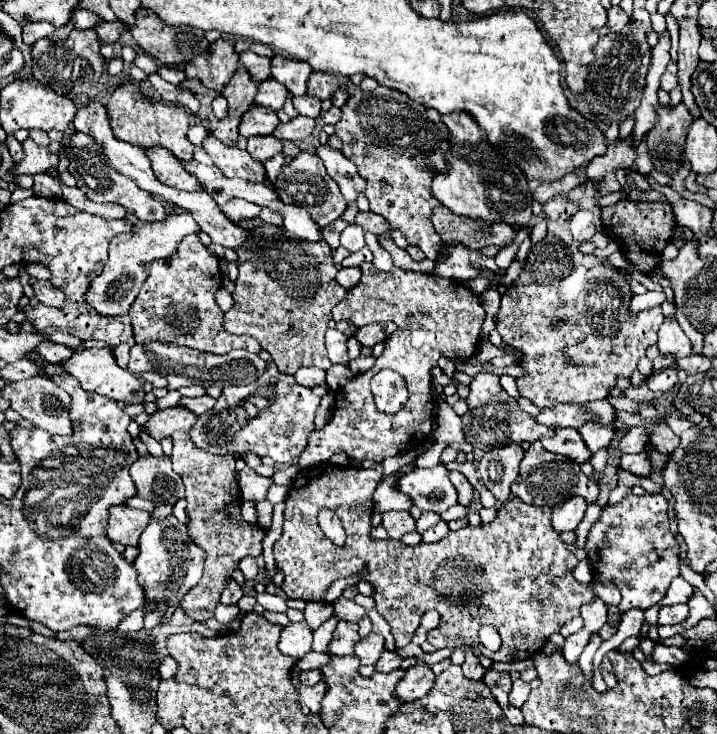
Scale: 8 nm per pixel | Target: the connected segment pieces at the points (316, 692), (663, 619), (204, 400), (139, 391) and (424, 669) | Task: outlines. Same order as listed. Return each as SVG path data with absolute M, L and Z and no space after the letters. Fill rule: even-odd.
M316 683L312 687L300 687L298 689L298 707L306 715L316 715L318 713L318 705L322 701L322 693L324 693L324 685L322 683Z
M664 605L664 607L660 607L658 623L660 625L676 625L676 623L682 623L686 617L688 617L686 605Z
M202 395L202 397L182 397L180 399L180 407L186 407L188 411L192 411L194 415L202 415L202 413L206 413L208 409L212 409L212 405L216 403L216 399L214 397L210 397L210 395Z
M96 347L84 349L64 361L60 361L60 365L64 367L66 373L74 375L80 381L82 389L86 389L86 391L92 391L92 393L98 393L98 395L104 395L104 397L110 397L110 399L122 401L122 403L144 403L142 381L134 373L130 373L130 369L120 369L116 365L116 359L110 349L96 349Z
M418 663L410 669L406 669L404 679L396 685L396 699L402 703L416 701L418 697L424 697L430 691L430 685L434 685L434 673L426 663Z

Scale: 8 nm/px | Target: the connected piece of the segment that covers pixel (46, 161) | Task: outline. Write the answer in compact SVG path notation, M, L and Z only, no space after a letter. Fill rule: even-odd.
M26 139L22 143L24 147L24 157L16 161L8 173L12 175L36 175L36 173L46 173L48 169L56 167L60 157L50 153L48 147L36 145L32 139Z

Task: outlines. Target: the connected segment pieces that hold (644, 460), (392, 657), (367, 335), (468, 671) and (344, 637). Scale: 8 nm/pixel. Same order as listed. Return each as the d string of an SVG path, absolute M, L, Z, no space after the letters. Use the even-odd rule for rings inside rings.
M646 453L640 455L620 455L618 467L632 475L650 475L650 459Z
M384 651L382 655L380 655L380 659L376 661L376 671L382 671L382 673L390 673L390 671L394 671L394 669L398 669L400 667L400 663L402 663L402 657L398 655L398 653L390 653L390 651Z
M374 323L374 325L366 325L360 327L356 333L356 339L364 345L364 347L374 347L376 343L382 343L386 339L386 331L382 325Z
M466 653L466 661L462 663L462 669L464 669L464 675L470 677L472 681L480 681L486 673L486 669L480 665L480 661L474 653Z
M338 621L338 627L332 635L328 651L334 655L354 653L354 645L358 643L358 625L352 621Z

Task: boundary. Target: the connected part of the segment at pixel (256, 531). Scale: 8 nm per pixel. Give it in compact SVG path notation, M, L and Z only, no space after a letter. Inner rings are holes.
M176 431L170 435L172 439L172 467L182 477L186 487L186 515L188 515L188 533L190 539L206 551L204 575L196 587L192 587L186 597L180 599L180 607L194 621L206 621L214 617L214 609L218 605L220 593L226 589L226 583L232 579L232 571L244 557L260 557L262 555L262 539L266 529L258 523L248 523L240 515L240 489L236 481L234 461L236 457L228 455L210 455L194 449L194 443L188 437L188 431Z

